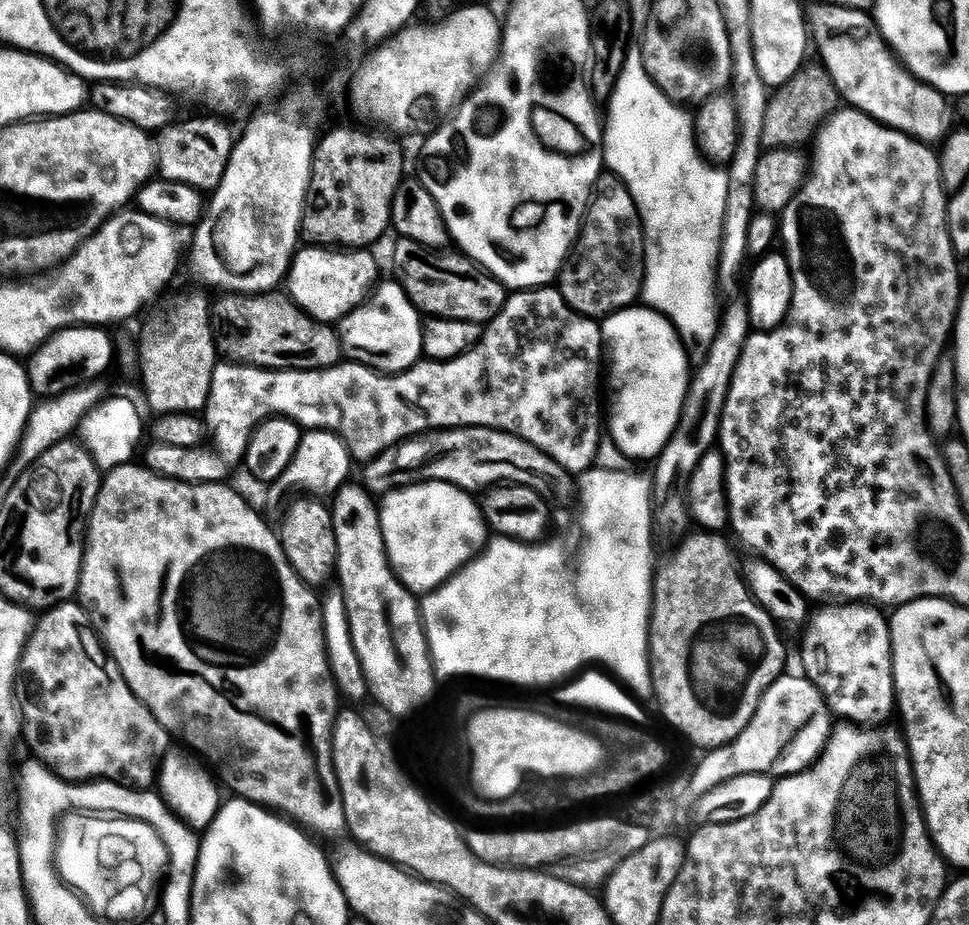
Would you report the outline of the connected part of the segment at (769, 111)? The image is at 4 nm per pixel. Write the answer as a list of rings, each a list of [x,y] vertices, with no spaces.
[[[808,71],[797,72],[794,79],[779,85],[771,93],[768,108],[765,110],[765,125],[762,126],[761,142],[765,149],[799,149],[799,144],[804,144],[807,140],[809,143],[820,125],[841,107],[842,93],[831,75],[824,73],[823,76],[820,72]]]

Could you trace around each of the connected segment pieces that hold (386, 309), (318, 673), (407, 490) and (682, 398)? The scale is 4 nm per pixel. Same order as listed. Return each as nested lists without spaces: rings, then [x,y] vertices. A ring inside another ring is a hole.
[[[399,282],[381,283],[380,308],[361,306],[339,321],[338,331],[349,353],[356,352],[355,363],[367,364],[378,372],[395,374],[421,363],[424,356],[424,324],[421,313],[412,305]]]
[[[140,462],[113,468],[101,479],[100,493],[88,518],[78,600],[88,613],[90,623],[96,629],[107,655],[112,657],[126,678],[130,690],[146,705],[150,714],[158,718],[169,737],[176,739],[177,736],[178,739],[185,740],[189,744],[187,747],[203,757],[218,776],[220,771],[219,779],[226,788],[228,783],[229,790],[239,799],[251,800],[254,804],[275,810],[303,826],[309,833],[316,834],[320,829],[320,808],[324,808],[320,800],[330,801],[340,791],[336,767],[332,761],[332,730],[338,715],[338,689],[332,679],[332,670],[328,667],[328,654],[324,646],[322,600],[319,595],[316,597],[312,593],[315,591],[293,570],[284,547],[280,544],[279,535],[256,512],[259,511],[241,498],[235,487],[224,482],[187,484],[181,480],[172,480],[169,476],[159,476]]]
[[[429,479],[425,483],[408,482],[404,487],[391,489],[383,497],[385,500],[378,504],[378,519],[382,538],[386,542],[388,561],[392,563],[401,584],[413,594],[427,594],[445,584],[485,547],[490,533],[485,509],[480,504],[476,505],[476,496],[471,491],[464,491],[458,485],[445,481]]]
[[[647,306],[613,312],[603,321],[602,331],[610,364],[612,360],[612,369],[606,372],[607,387],[612,387],[612,421],[606,424],[612,431],[611,443],[633,461],[652,460],[680,425],[688,400],[689,349],[671,320]]]

